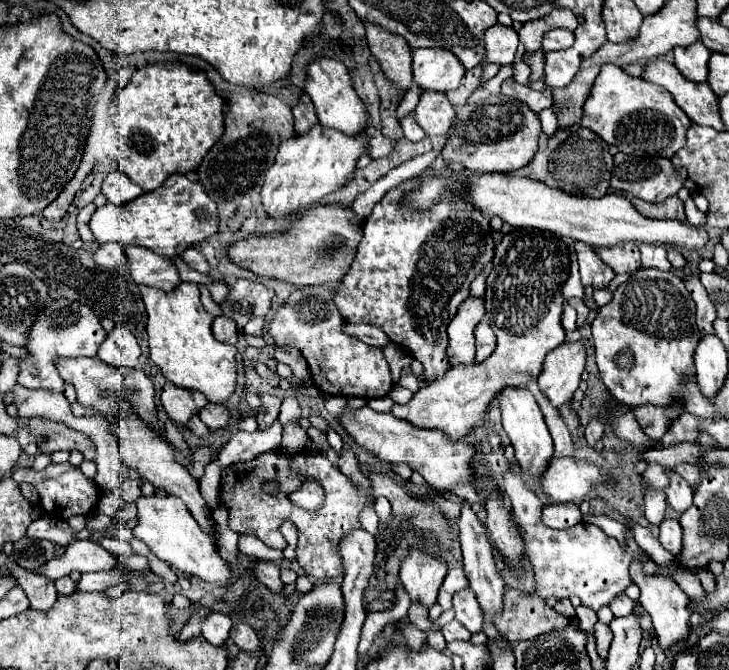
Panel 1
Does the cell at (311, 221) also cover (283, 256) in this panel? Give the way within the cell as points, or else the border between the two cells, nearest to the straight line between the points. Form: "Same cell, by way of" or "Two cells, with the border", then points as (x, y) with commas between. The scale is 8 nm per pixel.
Same cell, by way of (303, 241)

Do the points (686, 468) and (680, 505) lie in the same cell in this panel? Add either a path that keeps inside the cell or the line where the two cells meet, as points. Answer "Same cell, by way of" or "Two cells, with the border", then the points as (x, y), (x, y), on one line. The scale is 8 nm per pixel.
Two cells, with the border (674, 469), (690, 486), (695, 487)

